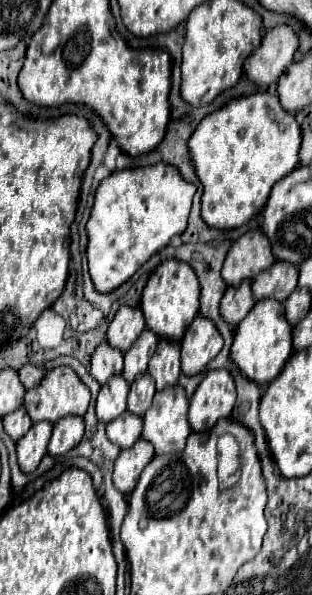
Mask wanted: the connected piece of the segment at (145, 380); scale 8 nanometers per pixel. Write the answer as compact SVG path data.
M149 372L139 374L139 378L135 378L135 382L131 384L131 392L129 392L129 404L127 410L137 416L143 416L143 412L151 406L155 394L155 380L151 378Z

